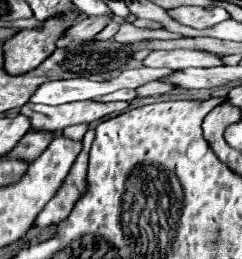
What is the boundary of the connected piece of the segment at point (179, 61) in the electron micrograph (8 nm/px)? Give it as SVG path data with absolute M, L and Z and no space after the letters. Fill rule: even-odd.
M172 49L154 51L144 59L146 67L168 67L168 69L188 69L188 67L220 67L224 55L196 51L196 49Z

